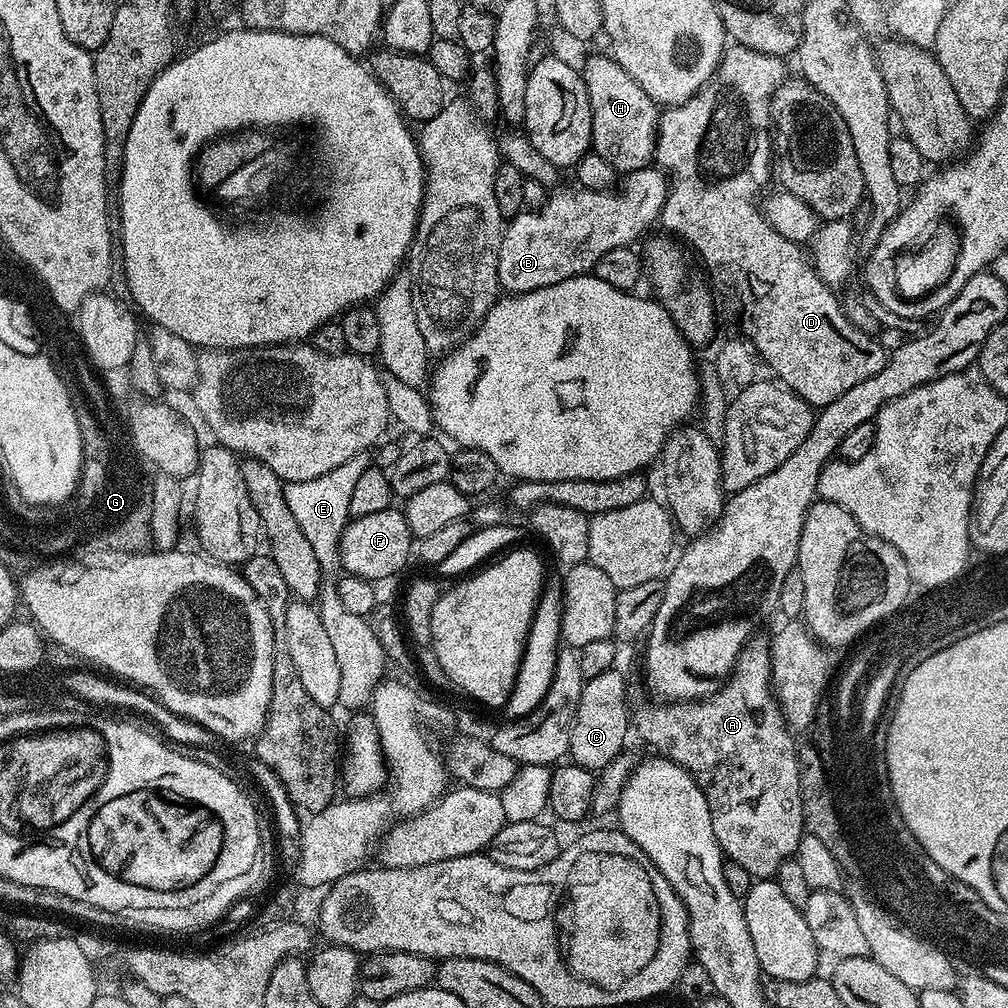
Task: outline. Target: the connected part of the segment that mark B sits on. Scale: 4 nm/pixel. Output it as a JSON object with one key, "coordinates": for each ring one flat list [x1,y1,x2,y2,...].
{"coordinates":[[649,166,642,170,634,170,633,172,627,173,627,175,619,181,618,190,596,192,593,189,572,186,572,188,566,189,565,192,560,192,561,190,553,191,551,195,547,197,545,203,535,210,521,210,518,215,511,217,511,219,507,221,504,229,504,237,502,238,502,250,498,250,498,278,500,279,501,289,508,294,533,292,534,290,542,290,542,286,554,286,558,282,566,282,566,278,589,275,602,258,602,254,610,254,610,250,618,250,619,248,627,248,635,245,637,243,635,240,638,239,652,223,655,225,657,221,659,221,660,212,664,209,664,203,668,197,669,183,669,177,665,175,659,167]]}

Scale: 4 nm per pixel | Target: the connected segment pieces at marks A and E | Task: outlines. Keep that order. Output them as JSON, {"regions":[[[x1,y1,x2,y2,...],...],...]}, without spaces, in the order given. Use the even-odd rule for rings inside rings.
{"regions":[[[745,647,732,675,707,700,644,704,631,713,630,720,635,735,637,732,650,747,656,748,652,750,692,773,710,806,714,838,725,857,750,870,756,880,767,880,775,877,782,862,795,857,806,829,796,761,798,744,792,741,793,733,772,691,772,653,767,647,752,647]],[[361,454,350,458,350,462,342,462,342,466,330,470,330,474,322,474,306,482,284,485,286,506,290,506,290,514,294,514,298,526,302,526,302,534,306,534,310,546,314,546,314,554,325,573,337,571,340,562,340,536,350,519,350,497,354,485,358,483,358,477,362,475,362,470,369,466,369,457]]]}

